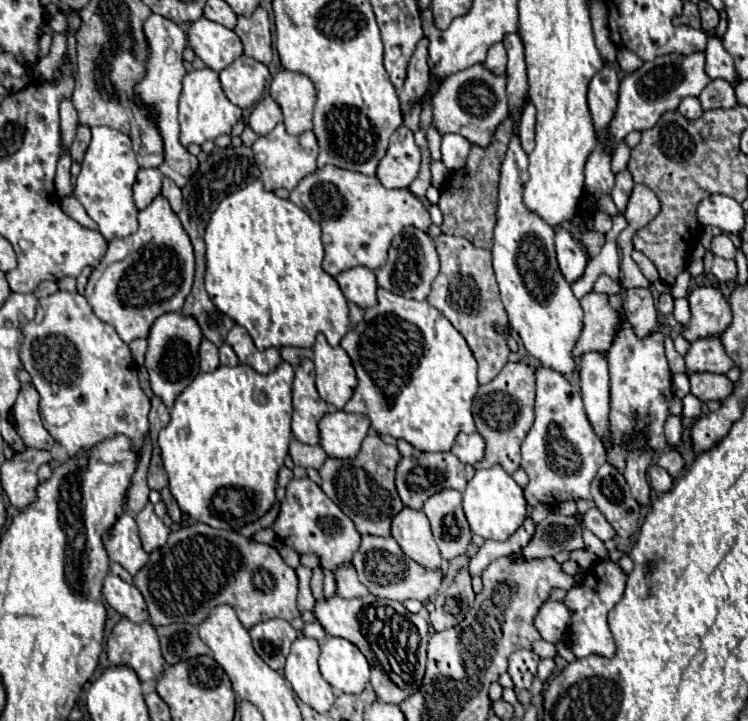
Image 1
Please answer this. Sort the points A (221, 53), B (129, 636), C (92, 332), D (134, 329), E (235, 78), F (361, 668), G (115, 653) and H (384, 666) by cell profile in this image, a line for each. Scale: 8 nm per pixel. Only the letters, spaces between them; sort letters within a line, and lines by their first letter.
A
B G
C
D
E
F
H

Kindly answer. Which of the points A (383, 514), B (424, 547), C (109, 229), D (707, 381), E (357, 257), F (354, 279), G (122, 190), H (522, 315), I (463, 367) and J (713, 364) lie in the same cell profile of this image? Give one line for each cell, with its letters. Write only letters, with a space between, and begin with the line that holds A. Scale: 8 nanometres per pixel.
A
B
C G
D
E
F
H
I
J

